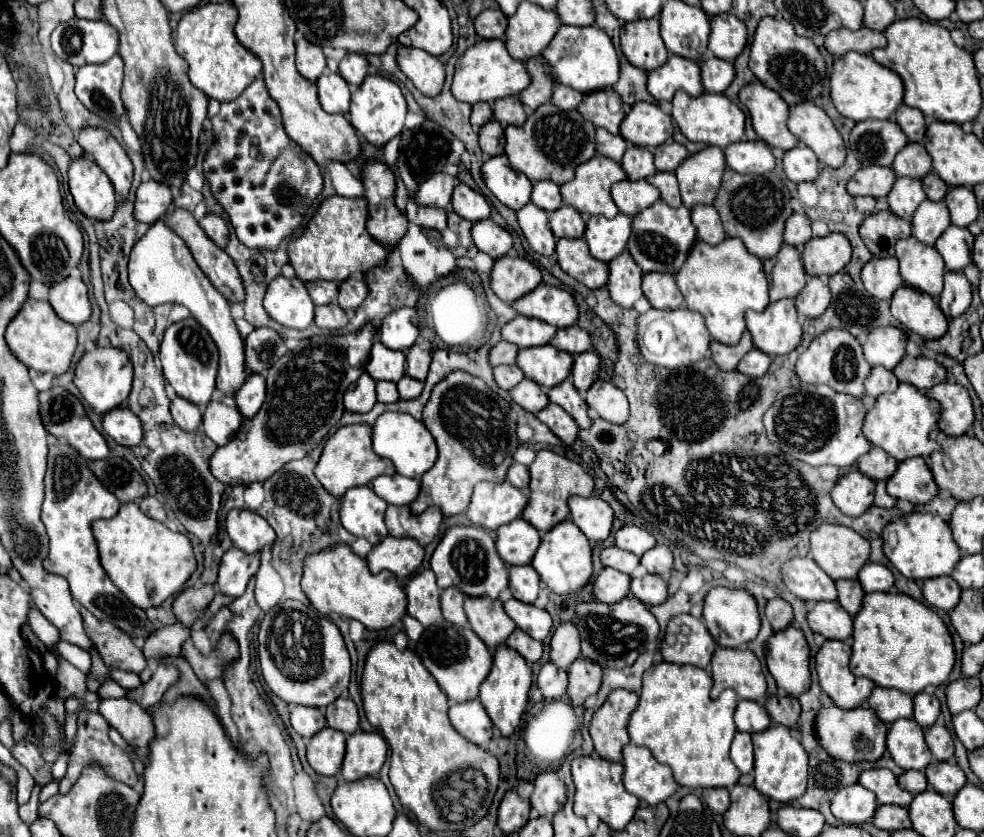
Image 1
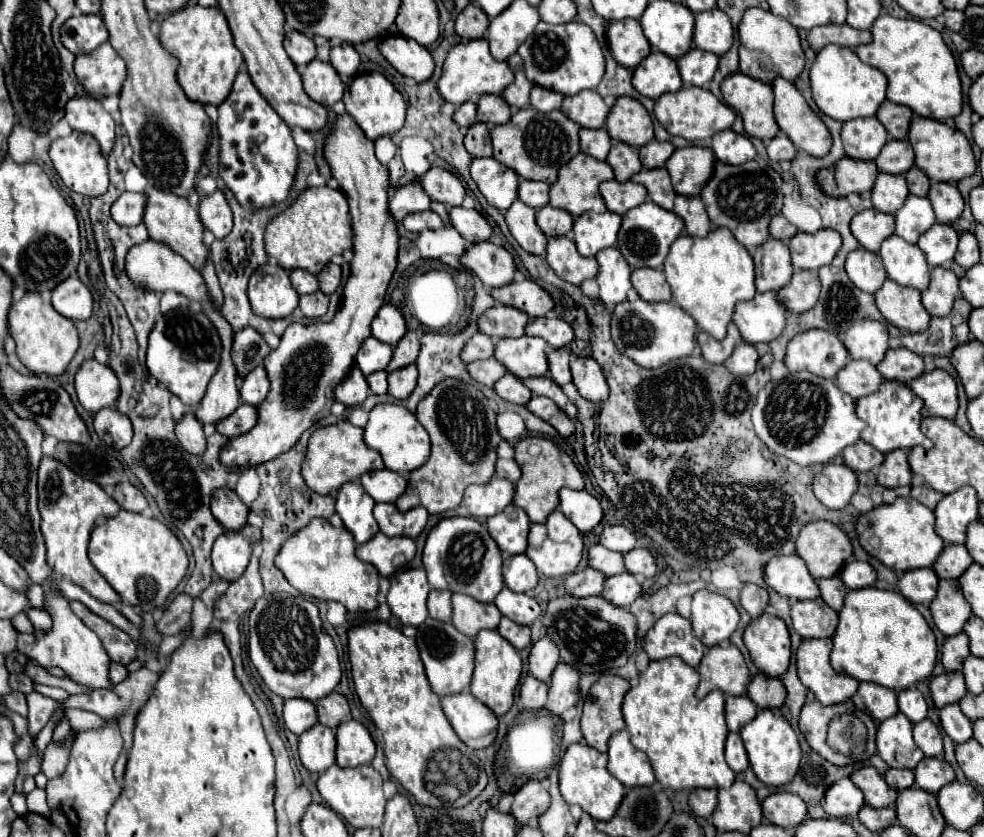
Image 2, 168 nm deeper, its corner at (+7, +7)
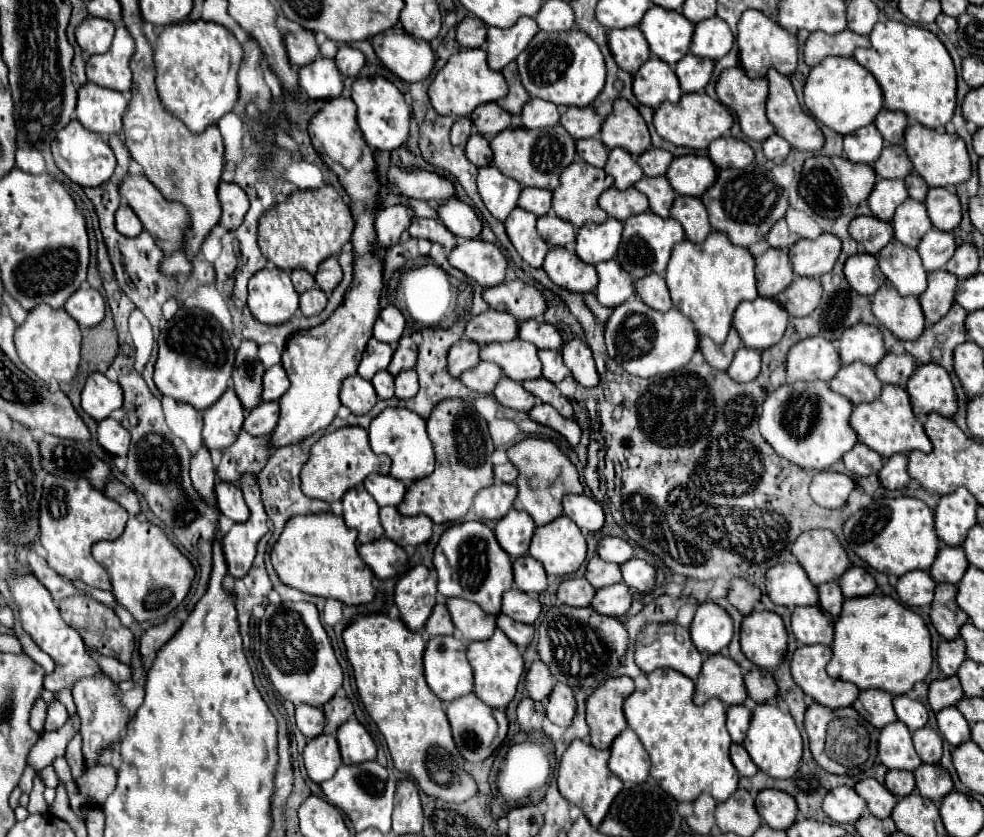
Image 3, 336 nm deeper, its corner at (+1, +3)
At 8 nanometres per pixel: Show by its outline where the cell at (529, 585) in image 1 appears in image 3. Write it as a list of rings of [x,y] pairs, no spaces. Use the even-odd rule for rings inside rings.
[[[529,554],[513,560],[513,574],[515,574],[515,586],[523,592],[539,594],[547,588],[547,576],[543,566]]]

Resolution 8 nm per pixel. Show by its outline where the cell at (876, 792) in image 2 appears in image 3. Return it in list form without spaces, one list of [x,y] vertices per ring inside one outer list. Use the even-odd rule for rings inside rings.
[[[865,778],[855,784],[855,790],[867,800],[867,808],[877,818],[889,818],[897,804],[897,798],[875,778]]]

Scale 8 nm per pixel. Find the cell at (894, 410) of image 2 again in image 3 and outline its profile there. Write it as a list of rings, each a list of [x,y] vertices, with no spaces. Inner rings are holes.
[[[883,386],[881,396],[875,402],[869,404],[859,404],[853,408],[849,424],[855,428],[859,440],[867,444],[871,450],[879,452],[883,458],[889,458],[891,454],[897,452],[911,452],[911,450],[923,450],[931,452],[931,440],[925,434],[925,428],[921,422],[915,418],[911,410],[911,400],[909,394],[903,386]]]

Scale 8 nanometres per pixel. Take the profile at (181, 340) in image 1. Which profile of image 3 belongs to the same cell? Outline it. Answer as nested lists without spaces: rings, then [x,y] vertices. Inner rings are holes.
[[[181,306],[161,328],[157,344],[159,354],[153,380],[161,394],[187,402],[197,410],[205,410],[227,390],[235,362],[235,348],[231,346],[227,332],[211,314],[205,314],[201,308]]]

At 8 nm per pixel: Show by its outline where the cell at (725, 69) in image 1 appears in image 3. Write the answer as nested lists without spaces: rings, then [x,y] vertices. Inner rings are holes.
[[[687,54],[687,58],[679,60],[675,72],[683,92],[703,92],[711,80],[713,66],[715,62],[711,58],[697,58],[693,54]]]

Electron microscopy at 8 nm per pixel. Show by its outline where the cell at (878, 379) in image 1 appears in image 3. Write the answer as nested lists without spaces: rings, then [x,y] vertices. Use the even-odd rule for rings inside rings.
[[[863,362],[843,366],[829,382],[829,386],[833,392],[851,400],[855,406],[877,400],[883,388],[883,384],[875,376],[875,370]]]

